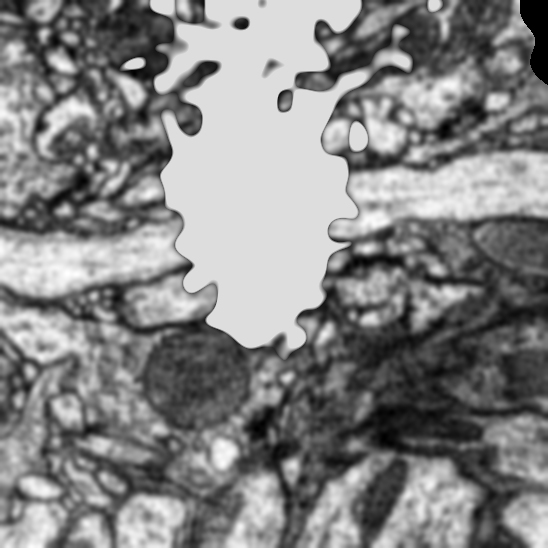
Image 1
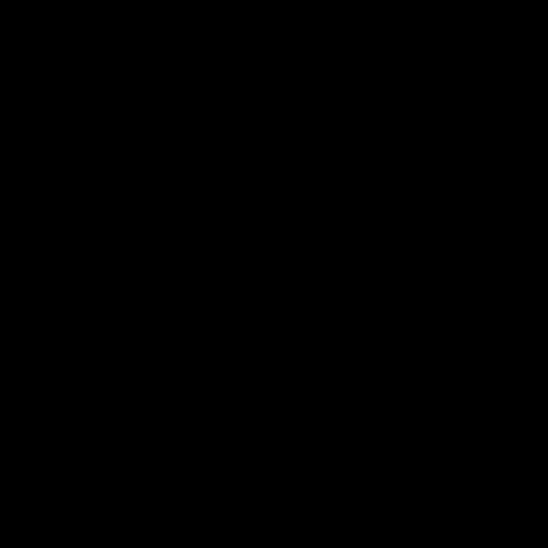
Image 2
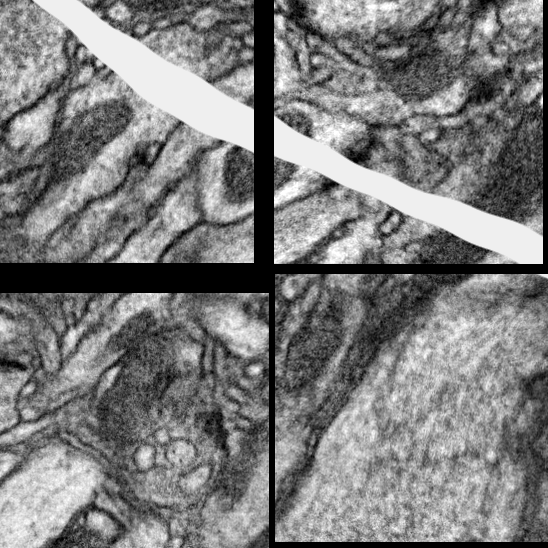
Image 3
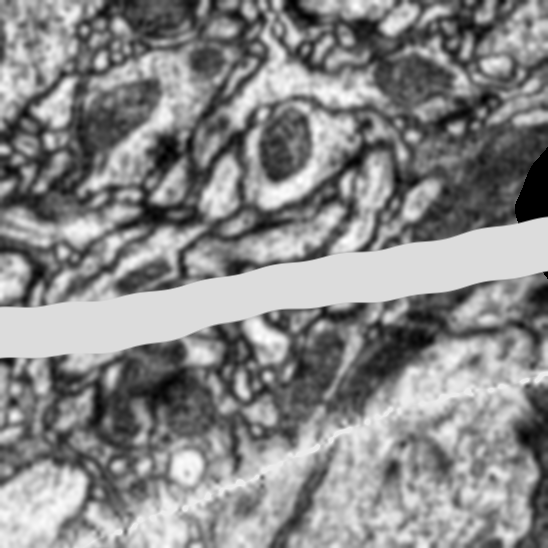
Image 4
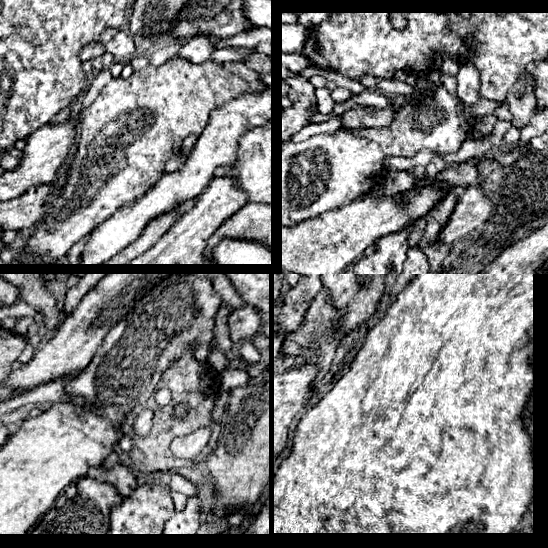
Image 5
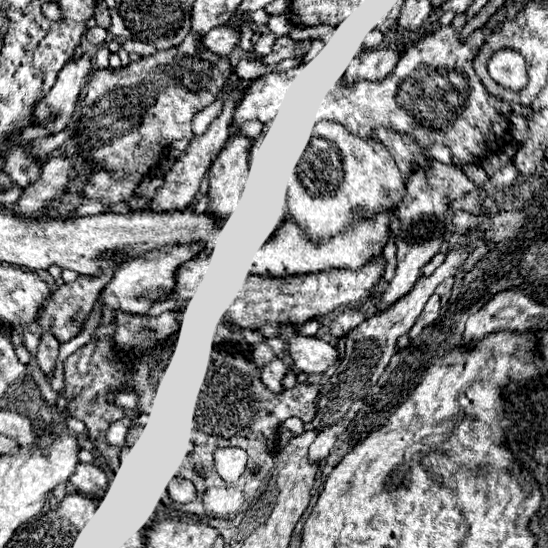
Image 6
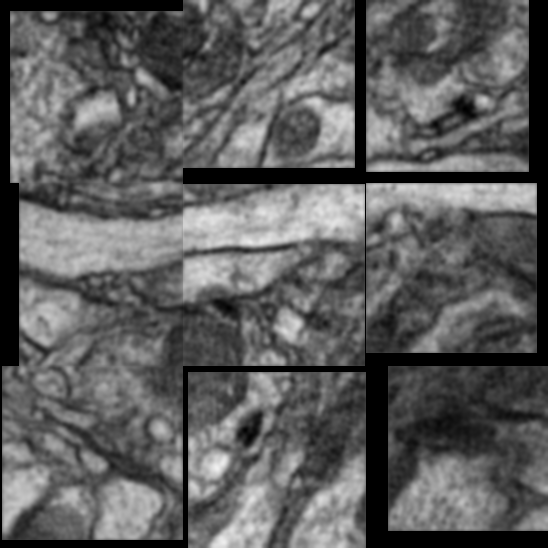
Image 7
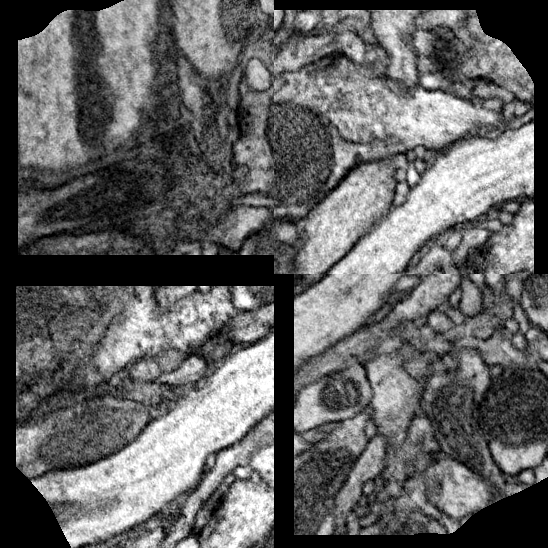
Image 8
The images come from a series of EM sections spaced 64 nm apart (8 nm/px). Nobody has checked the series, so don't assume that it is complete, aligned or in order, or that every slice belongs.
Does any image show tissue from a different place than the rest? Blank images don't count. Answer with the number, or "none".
none

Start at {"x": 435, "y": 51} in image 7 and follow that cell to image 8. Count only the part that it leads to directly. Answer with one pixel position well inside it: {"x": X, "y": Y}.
{"x": 257, "y": 545}

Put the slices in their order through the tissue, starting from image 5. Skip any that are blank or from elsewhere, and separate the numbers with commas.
5, 3, 4, 6, 7, 1, 8

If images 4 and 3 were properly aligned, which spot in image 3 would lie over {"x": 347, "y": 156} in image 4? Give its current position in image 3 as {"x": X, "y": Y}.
{"x": 353, "y": 154}

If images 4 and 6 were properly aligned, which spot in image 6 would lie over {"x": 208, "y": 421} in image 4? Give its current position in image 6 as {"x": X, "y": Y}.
{"x": 243, "y": 415}

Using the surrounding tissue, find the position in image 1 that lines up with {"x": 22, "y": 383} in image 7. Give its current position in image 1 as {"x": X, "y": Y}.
{"x": 37, "y": 408}

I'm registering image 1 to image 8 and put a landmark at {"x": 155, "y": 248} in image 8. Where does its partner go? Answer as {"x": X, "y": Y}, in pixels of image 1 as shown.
{"x": 394, "y": 348}

